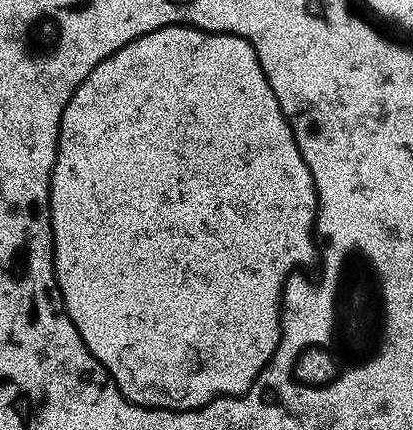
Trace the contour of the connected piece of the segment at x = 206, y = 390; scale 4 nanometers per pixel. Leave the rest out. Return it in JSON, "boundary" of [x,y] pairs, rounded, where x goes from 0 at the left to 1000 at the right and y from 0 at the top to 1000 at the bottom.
{"boundary":[[[412,60],[390,65],[349,88],[334,88],[322,102],[293,112],[274,130],[264,130],[237,153],[186,205],[177,233],[153,263],[143,291],[138,347],[133,349],[133,398],[123,412],[123,537],[133,551],[133,649],[143,653],[143,677],[153,691],[153,714],[162,719],[167,744],[186,763],[196,791],[206,791],[206,809],[264,865],[264,874],[283,893],[283,902],[327,944],[346,944],[354,953],[482,953],[504,944],[523,926],[574,926],[603,912],[613,893],[632,874],[632,865],[661,837],[671,809],[685,788],[685,674],[707,637],[731,630],[734,619],[765,616],[768,609],[768,519],[772,514],[772,458],[758,409],[719,344],[719,326],[709,316],[709,298],[700,279],[680,260],[680,242],[671,242],[671,223],[661,223],[661,205],[651,205],[651,186],[632,158],[632,140],[622,121],[593,93],[562,79],[499,79],[475,70],[470,60]]]}

